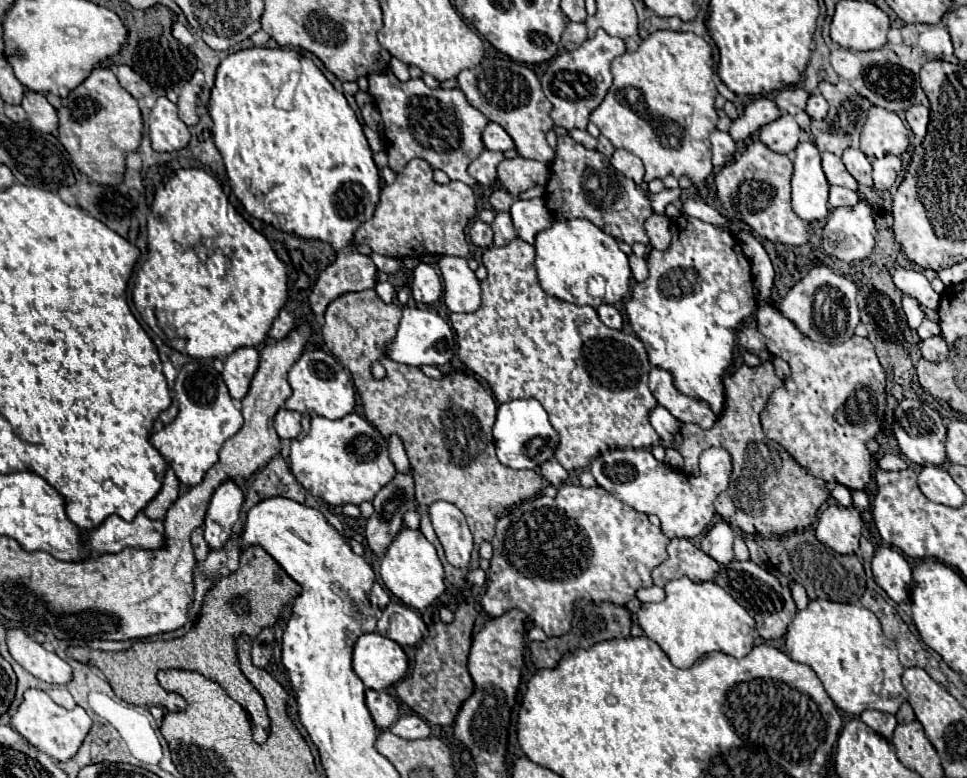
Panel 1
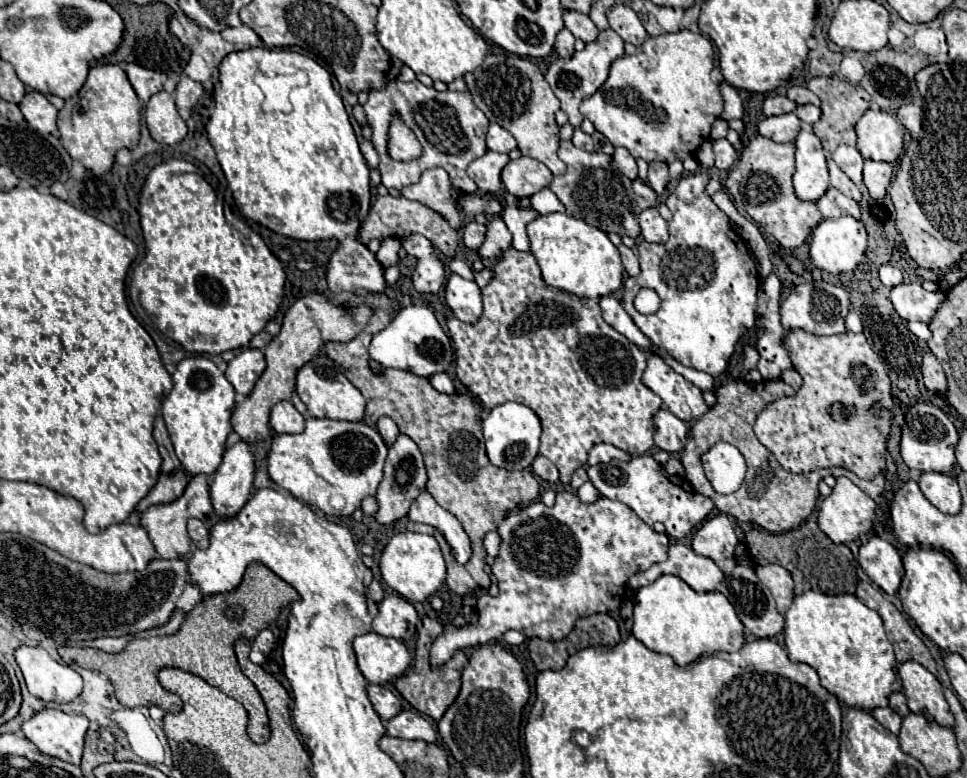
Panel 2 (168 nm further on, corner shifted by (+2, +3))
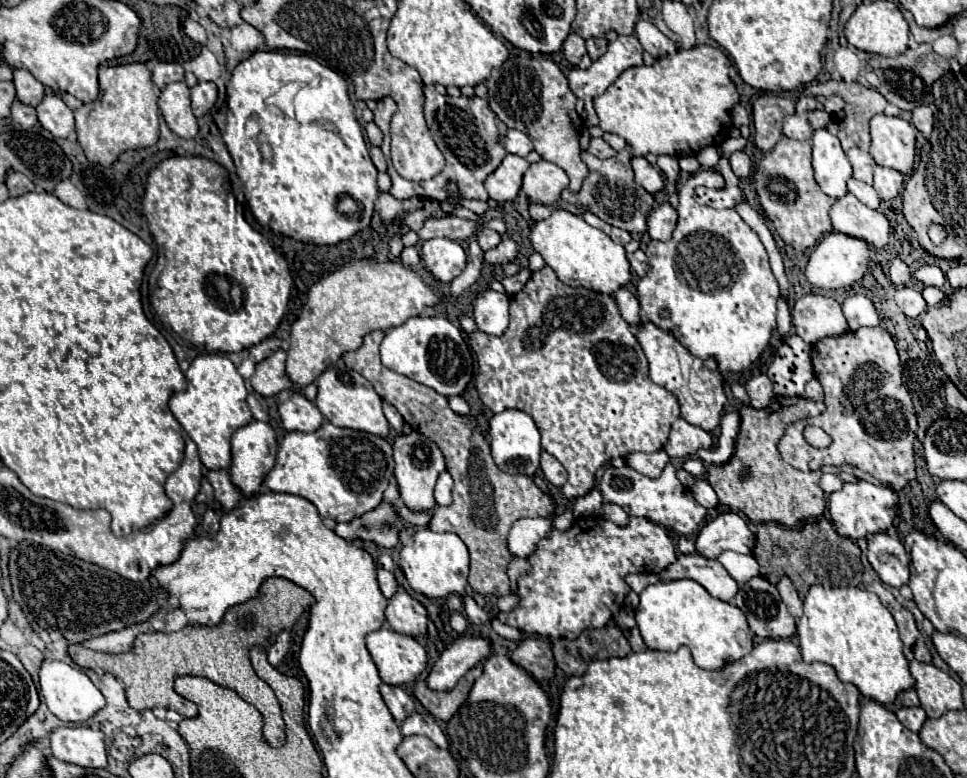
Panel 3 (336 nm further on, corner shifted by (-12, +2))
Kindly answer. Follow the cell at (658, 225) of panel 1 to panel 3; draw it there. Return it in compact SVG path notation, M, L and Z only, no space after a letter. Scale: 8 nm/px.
M664 201L662 205L654 207L648 215L648 233L652 239L658 239L658 241L666 241L670 239L672 231L674 231L674 223L676 223L678 215L676 215L676 209Z

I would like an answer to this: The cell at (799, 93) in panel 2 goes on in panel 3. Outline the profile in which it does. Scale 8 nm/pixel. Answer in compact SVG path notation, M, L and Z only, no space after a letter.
M822 96L816 97L816 99L824 105L825 111L829 114L836 114L843 109L845 106L845 102L841 97L838 96L830 96L828 98L824 98Z

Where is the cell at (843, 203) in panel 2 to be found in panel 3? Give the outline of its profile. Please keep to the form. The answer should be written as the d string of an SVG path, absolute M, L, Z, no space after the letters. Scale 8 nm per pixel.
M846 193L830 211L832 227L848 237L862 239L870 247L884 247L888 243L890 235L890 223L888 219L874 211L868 209L864 203L860 203L852 193Z

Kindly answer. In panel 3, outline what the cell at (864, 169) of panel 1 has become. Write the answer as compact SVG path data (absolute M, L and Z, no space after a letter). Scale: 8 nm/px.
M858 147L848 149L846 155L848 155L850 163L852 163L854 179L872 185L872 167L874 167L874 159L872 159L866 151L862 151L862 149L858 149Z

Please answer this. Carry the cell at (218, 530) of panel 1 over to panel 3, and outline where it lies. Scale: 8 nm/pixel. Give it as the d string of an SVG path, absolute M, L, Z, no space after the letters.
M252 419L248 425L240 427L234 435L232 435L232 475L234 475L234 483L238 483L238 489L242 491L242 495L256 495L264 475L274 467L276 461L276 433L270 427L270 423L264 421L256 421Z

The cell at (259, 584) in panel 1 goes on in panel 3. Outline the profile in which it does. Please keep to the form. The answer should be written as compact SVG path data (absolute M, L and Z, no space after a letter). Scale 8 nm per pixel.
M266 579L256 597L242 605L234 605L226 611L224 619L214 627L184 627L176 633L140 633L134 641L132 651L120 655L98 653L82 647L80 643L70 645L68 653L72 661L82 669L104 669L124 683L126 699L130 707L154 709L164 707L180 713L182 717L196 717L196 705L186 701L174 691L174 679L178 675L200 675L220 687L236 691L244 701L254 705L264 717L264 739L272 747L282 747L286 743L286 731L282 721L280 703L274 691L254 673L250 665L250 649L254 645L272 645L276 635L284 629L292 629L298 617L310 609L314 597L288 579Z

